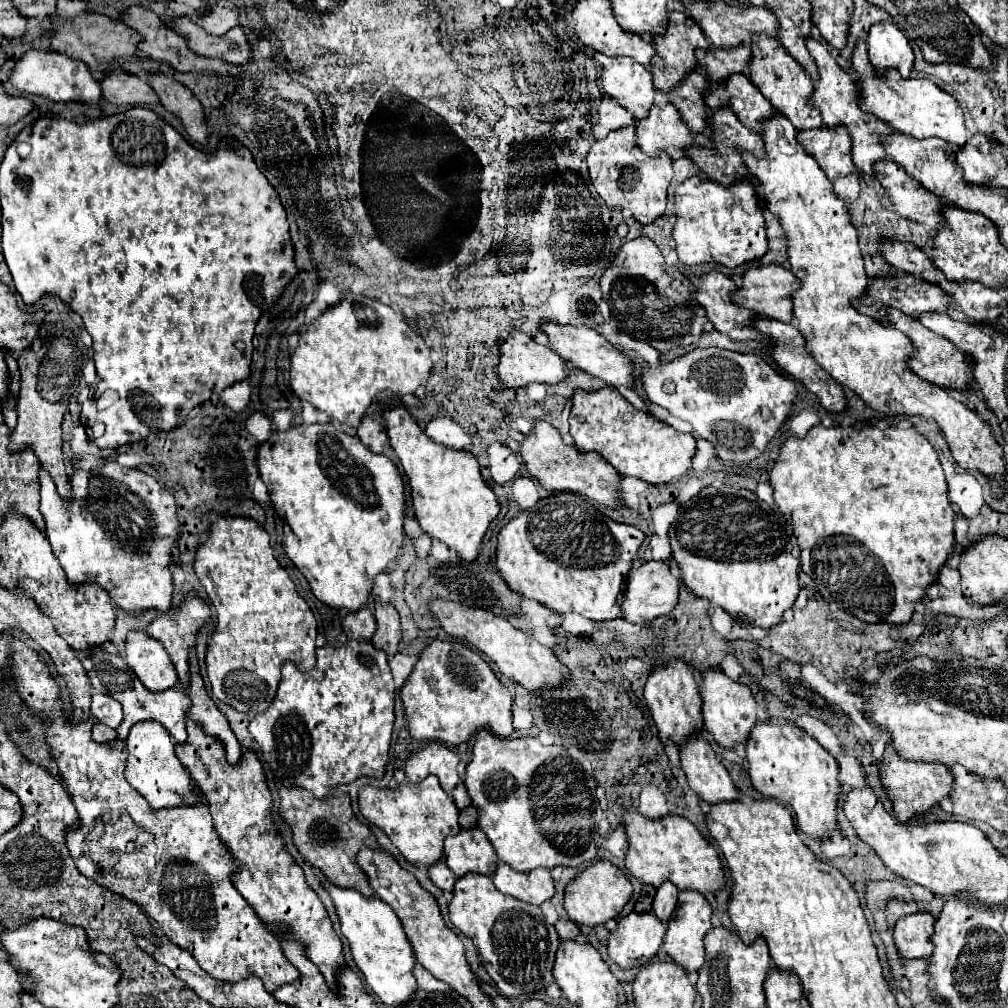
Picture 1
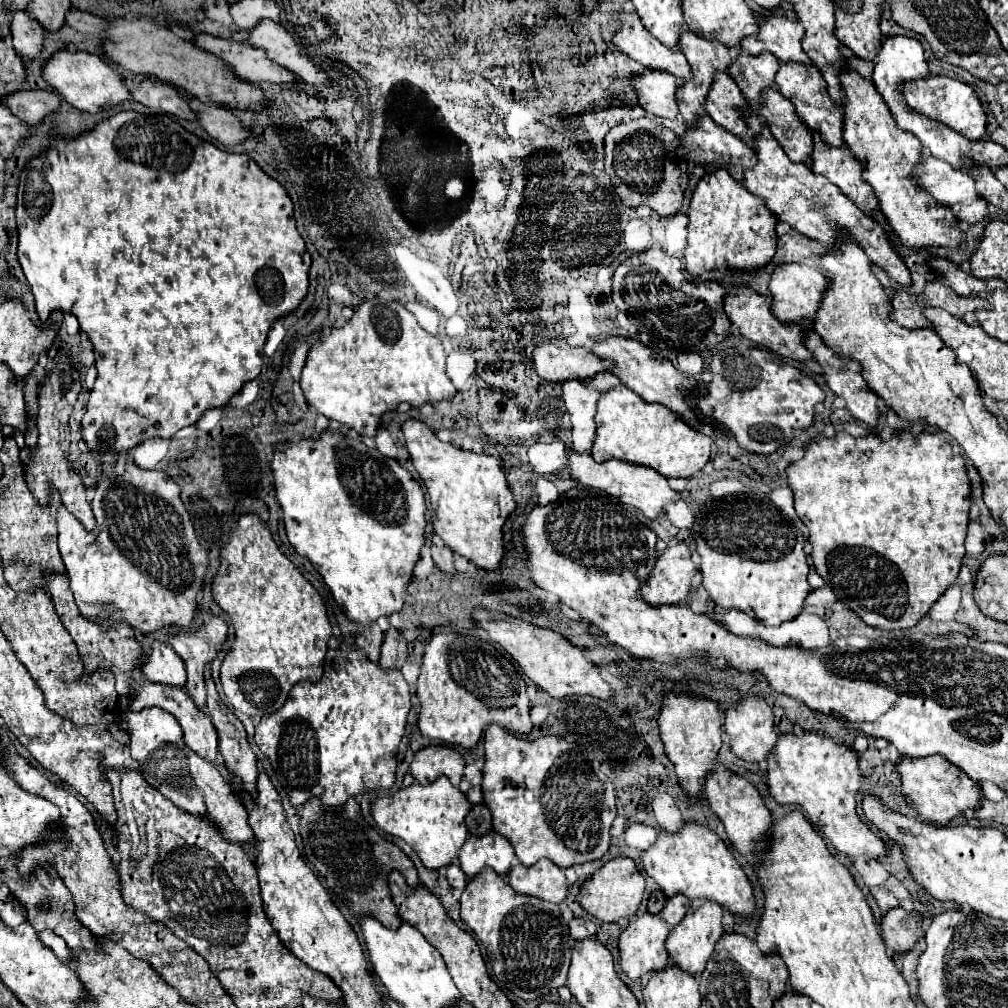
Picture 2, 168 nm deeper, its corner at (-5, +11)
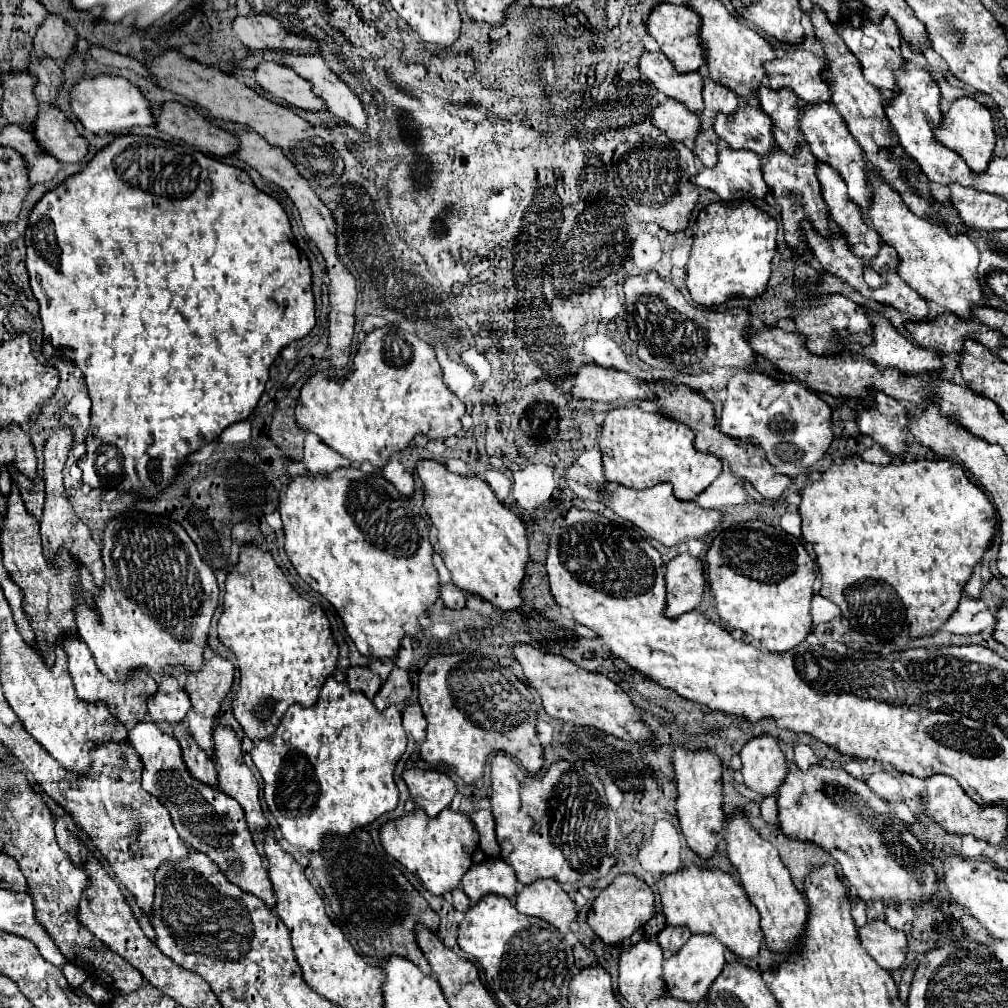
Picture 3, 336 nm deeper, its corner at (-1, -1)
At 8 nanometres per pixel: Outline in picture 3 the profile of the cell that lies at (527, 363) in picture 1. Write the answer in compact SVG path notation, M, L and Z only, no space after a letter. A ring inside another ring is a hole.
M583 365L571 377L573 387L571 395L577 399L591 401L617 401L617 399L653 399L653 389L647 387L641 379L631 377L625 371L607 369L599 365Z

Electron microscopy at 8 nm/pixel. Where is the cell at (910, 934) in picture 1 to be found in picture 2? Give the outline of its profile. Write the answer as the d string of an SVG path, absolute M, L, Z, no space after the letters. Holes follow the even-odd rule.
M897 907L885 913L881 919L881 937L895 953L911 951L923 935L923 917L917 911L903 911Z

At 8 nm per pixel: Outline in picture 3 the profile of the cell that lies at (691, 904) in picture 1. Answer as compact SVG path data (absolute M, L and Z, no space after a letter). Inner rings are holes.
M691 935L691 939L677 951L673 957L663 959L663 979L667 985L669 995L689 1001L691 1005L697 1003L709 989L709 985L715 981L715 977L721 973L725 959L723 959L723 945L717 941L717 937L709 935Z

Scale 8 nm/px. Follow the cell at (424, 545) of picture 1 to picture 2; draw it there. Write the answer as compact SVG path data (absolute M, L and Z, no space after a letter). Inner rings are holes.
M433 547L433 561L435 561L435 565L443 571L443 573L455 573L455 565L453 565L453 551L449 549L449 547L443 547L443 549L439 549L439 547Z

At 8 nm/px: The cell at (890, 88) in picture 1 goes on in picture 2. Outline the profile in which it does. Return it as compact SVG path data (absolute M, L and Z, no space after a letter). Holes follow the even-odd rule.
M927 77L925 81L917 81L917 83L911 81L909 85L905 85L905 99L907 99L907 105L917 113L925 113L925 117L941 121L949 129L967 137L969 141L979 141L985 137L985 131L987 131L985 109L975 89L971 89L971 85L963 81L949 79L949 77Z

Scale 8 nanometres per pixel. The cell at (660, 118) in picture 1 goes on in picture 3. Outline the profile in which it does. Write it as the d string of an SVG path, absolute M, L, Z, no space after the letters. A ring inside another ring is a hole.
M719 149L717 151L717 165L715 167L701 167L697 175L691 177L697 187L715 191L723 201L735 201L735 199L763 199L769 193L769 187L761 173L761 157L757 153L749 151L735 151L735 149Z

